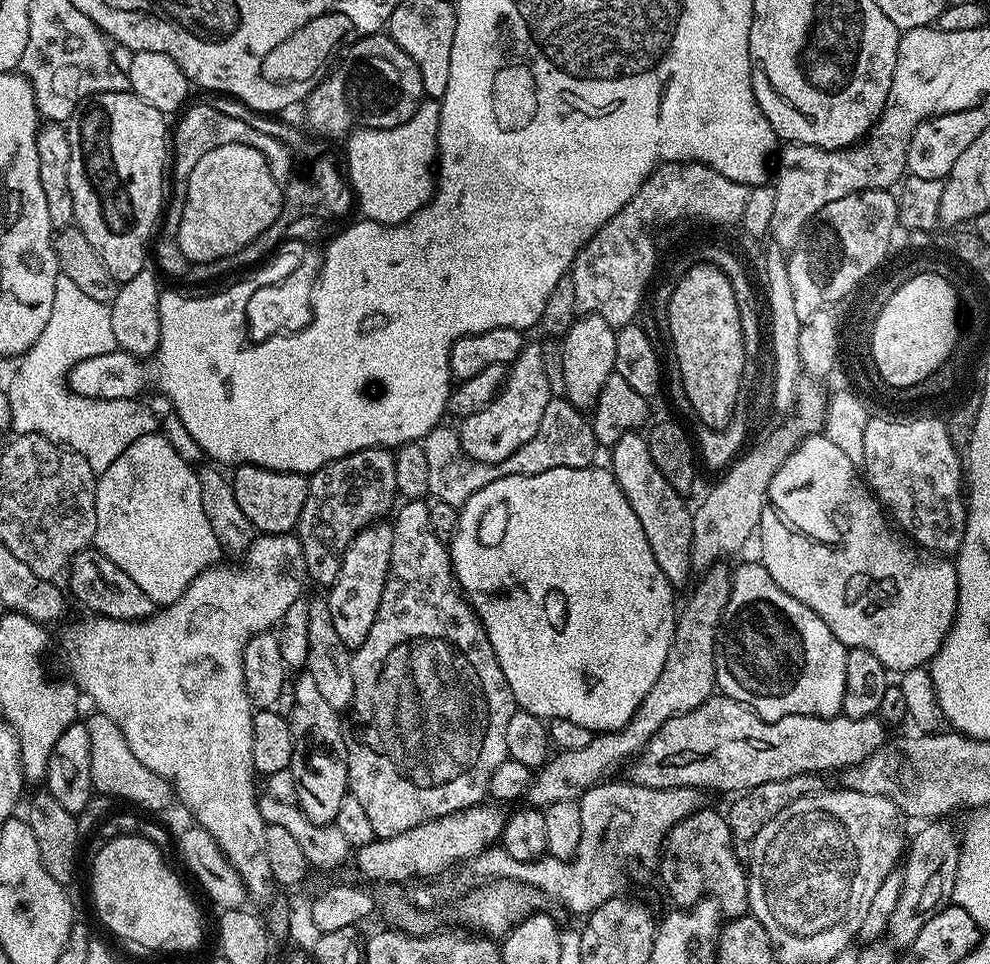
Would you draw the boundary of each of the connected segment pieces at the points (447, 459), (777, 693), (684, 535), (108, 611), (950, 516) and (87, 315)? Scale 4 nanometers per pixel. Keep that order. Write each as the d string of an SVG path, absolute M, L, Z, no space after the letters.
M567 398L551 400L546 406L546 414L542 414L542 422L538 422L538 434L530 438L510 458L497 464L483 464L462 448L460 433L455 427L438 426L422 443L426 450L426 463L430 477L430 496L432 500L450 502L457 510L464 507L482 486L490 486L490 482L498 482L498 478L507 476L533 476L555 468L591 468L597 463L598 445L594 438L592 421L581 409L575 408Z
M763 563L740 564L732 572L732 589L726 602L720 635L716 641L716 686L723 695L753 708L764 720L781 720L794 714L803 716L841 715L842 694L846 690L846 654L848 649L798 598L786 594Z
M639 431L622 434L622 438L618 438L618 442L611 445L610 452L612 452L610 471L614 474L622 494L626 494L626 502L630 502L630 510L634 510L634 514L638 514L638 522L642 522L642 534L646 534L646 542L650 542L650 550L654 554L654 562L658 562L658 570L662 570L662 574L666 574L666 578L674 586L686 583L688 575L693 575L694 572L692 566L693 509L688 508L686 502L688 500L674 490L673 486L670 486L670 482L655 466L650 456L647 435L641 434Z
M89 546L80 552L75 558L66 573L68 579L67 591L76 595L80 604L89 608L89 613L96 616L105 616L115 620L145 620L157 611L158 605L152 601L150 594L143 590L128 577L123 570L118 570L110 558L106 558L95 547Z
M921 415L913 424L907 424L904 418L869 419L862 454L866 483L885 513L919 547L946 557L959 552L968 510L962 491L962 456L951 442L947 423L936 416Z
M62 274L54 286L54 306L46 330L38 334L20 369L7 383L10 402L11 429L17 435L34 433L50 438L55 444L72 448L82 454L97 476L113 464L128 445L142 436L153 435L156 418L137 399L92 399L78 395L68 386L68 373L86 358L117 351L114 326L110 323L111 307L89 298L75 282Z

